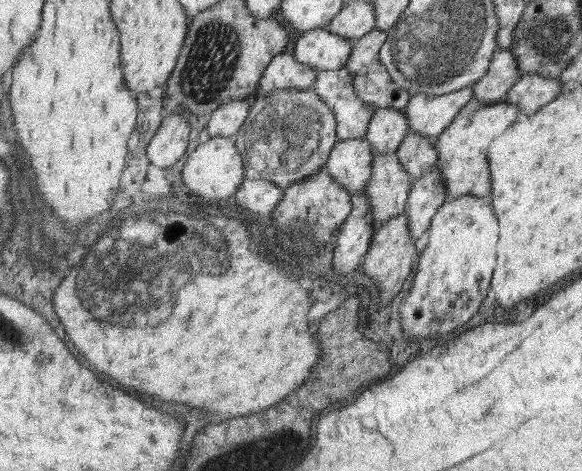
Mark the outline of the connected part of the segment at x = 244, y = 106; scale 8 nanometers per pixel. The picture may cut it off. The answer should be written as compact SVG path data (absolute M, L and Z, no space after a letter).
M245 99L228 101L205 120L204 136L236 137L251 116L252 108L254 107L250 106L250 102L246 102Z

